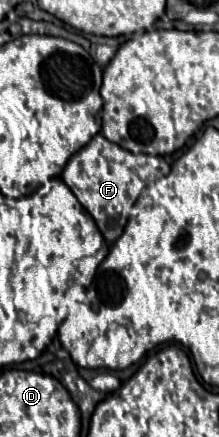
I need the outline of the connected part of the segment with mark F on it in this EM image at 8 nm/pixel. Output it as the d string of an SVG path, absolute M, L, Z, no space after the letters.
M98 133L86 147L82 147L66 163L62 179L72 189L72 193L78 197L78 201L88 209L88 213L94 217L104 239L108 243L114 243L122 235L122 231L128 223L130 209L134 207L142 189L156 183L156 179L170 175L174 163L176 161L169 164L161 156L134 155L134 153L122 149L120 145L110 143L108 139L104 139L104 135Z

